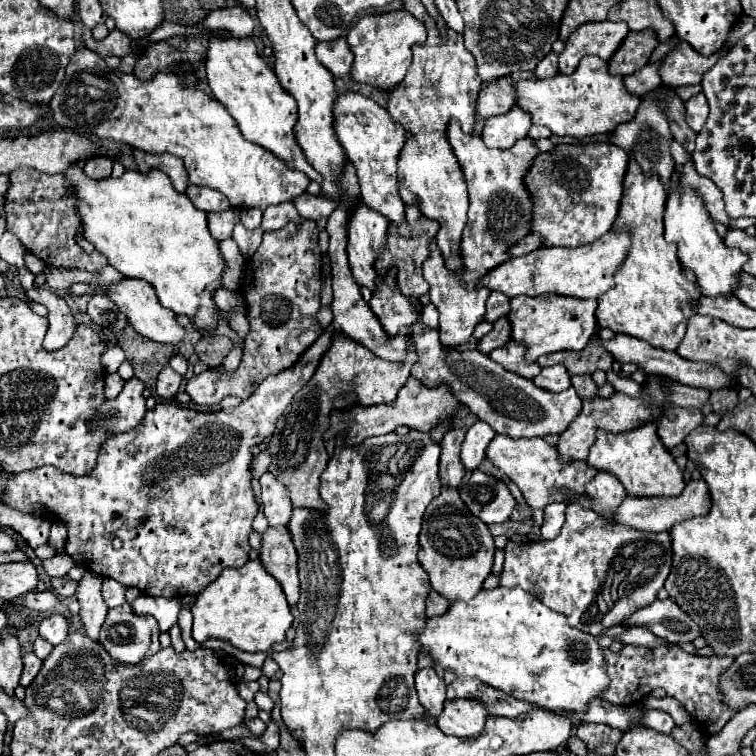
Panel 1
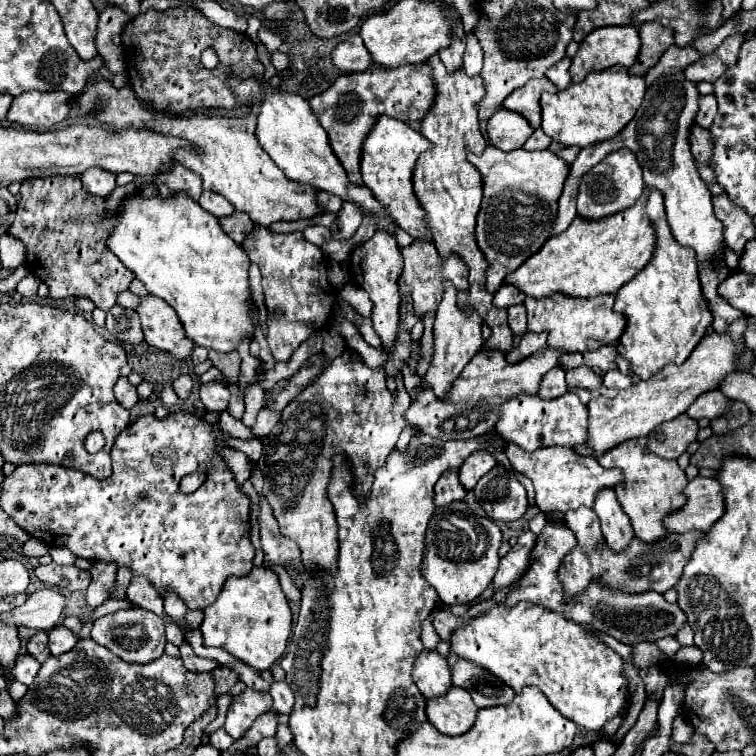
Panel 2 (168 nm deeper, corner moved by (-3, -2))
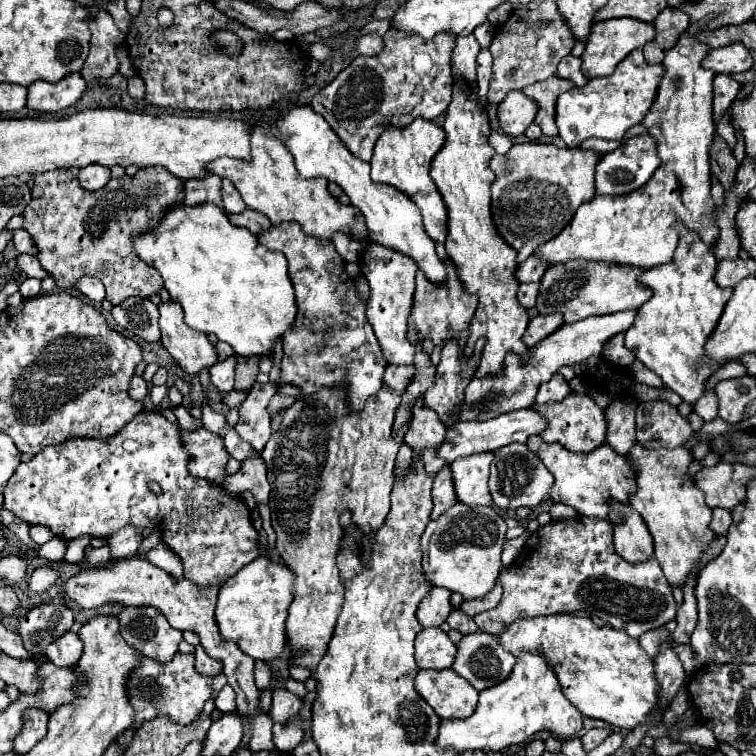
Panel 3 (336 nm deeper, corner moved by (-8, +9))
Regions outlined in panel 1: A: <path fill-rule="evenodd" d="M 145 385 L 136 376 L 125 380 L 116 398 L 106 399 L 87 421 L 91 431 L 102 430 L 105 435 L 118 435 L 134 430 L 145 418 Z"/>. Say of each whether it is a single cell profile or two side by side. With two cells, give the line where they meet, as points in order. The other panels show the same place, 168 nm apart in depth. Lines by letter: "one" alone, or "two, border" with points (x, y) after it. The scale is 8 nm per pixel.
A: one

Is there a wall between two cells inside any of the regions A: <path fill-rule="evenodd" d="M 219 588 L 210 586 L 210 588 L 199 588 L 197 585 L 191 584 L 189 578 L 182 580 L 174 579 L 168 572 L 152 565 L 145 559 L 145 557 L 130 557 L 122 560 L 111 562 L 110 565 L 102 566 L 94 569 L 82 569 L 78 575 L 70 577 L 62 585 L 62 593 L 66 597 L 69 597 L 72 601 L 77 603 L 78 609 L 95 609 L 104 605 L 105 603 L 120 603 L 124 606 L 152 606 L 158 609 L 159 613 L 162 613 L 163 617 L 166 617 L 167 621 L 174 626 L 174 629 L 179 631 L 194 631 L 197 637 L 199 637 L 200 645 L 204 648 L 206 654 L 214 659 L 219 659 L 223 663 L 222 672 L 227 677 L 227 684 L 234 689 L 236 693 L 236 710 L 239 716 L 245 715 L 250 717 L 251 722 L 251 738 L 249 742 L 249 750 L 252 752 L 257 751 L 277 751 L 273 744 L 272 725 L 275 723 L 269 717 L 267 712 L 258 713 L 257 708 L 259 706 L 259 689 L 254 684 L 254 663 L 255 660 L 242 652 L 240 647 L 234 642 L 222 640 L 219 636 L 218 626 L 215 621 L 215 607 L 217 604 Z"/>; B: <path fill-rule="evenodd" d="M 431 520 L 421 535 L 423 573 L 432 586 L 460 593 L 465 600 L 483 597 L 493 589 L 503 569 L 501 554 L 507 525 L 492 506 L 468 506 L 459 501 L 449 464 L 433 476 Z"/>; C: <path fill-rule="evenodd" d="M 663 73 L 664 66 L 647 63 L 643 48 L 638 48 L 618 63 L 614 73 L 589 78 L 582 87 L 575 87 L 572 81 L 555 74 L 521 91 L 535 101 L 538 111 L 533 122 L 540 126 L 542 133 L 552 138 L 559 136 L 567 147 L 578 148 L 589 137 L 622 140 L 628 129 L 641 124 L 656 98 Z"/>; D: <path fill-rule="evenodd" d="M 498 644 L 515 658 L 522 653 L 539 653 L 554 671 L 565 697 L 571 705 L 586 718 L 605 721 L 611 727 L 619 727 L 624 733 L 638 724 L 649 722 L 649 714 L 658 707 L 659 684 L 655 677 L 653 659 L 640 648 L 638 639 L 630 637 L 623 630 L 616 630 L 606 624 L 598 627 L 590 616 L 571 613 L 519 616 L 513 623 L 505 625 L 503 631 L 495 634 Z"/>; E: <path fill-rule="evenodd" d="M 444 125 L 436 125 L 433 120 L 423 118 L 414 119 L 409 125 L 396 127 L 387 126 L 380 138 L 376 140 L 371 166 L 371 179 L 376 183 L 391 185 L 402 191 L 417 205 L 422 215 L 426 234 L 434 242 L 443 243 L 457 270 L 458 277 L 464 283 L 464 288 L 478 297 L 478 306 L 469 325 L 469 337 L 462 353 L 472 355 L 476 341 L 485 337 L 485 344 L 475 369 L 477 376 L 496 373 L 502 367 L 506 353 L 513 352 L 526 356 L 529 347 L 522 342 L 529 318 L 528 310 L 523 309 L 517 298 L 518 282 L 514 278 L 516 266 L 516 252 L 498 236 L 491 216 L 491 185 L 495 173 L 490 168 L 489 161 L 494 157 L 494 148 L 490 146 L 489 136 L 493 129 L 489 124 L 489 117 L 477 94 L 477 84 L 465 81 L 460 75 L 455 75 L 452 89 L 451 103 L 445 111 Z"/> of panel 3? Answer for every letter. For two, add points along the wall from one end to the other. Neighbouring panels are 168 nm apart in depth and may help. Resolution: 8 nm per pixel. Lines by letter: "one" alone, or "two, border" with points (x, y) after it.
A: one
B: two, border (458, 501), (444, 511), (431, 520)
C: two, border (574, 87), (563, 92), (561, 91), (554, 101), (554, 123), (559, 135)
D: one
E: two, border (441, 126), (443, 143), (429, 163), (428, 174), (446, 211), (447, 230), (443, 243)

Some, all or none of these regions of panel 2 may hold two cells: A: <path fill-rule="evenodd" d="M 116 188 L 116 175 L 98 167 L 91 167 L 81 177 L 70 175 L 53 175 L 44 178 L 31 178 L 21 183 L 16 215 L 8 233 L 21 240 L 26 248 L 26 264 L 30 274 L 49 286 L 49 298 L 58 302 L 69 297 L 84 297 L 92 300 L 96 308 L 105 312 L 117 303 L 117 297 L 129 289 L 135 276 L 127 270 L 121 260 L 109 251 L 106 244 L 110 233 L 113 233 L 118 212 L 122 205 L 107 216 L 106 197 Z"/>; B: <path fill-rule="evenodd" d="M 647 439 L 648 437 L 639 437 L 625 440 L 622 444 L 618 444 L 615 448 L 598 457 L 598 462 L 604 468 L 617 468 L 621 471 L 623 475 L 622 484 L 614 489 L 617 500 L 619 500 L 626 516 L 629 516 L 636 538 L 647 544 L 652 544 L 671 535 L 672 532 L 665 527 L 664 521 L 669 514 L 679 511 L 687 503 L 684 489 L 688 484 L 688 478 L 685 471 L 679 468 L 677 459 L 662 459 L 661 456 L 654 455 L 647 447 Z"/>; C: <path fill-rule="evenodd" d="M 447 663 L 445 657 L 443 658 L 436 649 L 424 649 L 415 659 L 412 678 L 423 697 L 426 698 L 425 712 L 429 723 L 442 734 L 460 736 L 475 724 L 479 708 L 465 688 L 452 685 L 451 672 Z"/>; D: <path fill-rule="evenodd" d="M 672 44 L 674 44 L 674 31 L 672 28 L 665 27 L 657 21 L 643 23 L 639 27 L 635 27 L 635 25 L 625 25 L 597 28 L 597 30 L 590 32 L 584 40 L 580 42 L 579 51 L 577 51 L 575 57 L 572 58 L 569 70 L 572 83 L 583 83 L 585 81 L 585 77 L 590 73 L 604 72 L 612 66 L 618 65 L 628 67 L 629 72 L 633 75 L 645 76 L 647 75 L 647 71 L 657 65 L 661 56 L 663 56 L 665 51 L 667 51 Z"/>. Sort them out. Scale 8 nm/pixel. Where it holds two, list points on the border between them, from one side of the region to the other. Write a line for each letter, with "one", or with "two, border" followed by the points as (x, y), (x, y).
A: two, border (80, 177), (82, 187), (86, 191), (93, 195), (105, 197)
B: one
C: two, border (451, 684), (442, 695), (426, 699)
D: two, border (638, 27), (640, 47), (636, 59), (628, 67)

